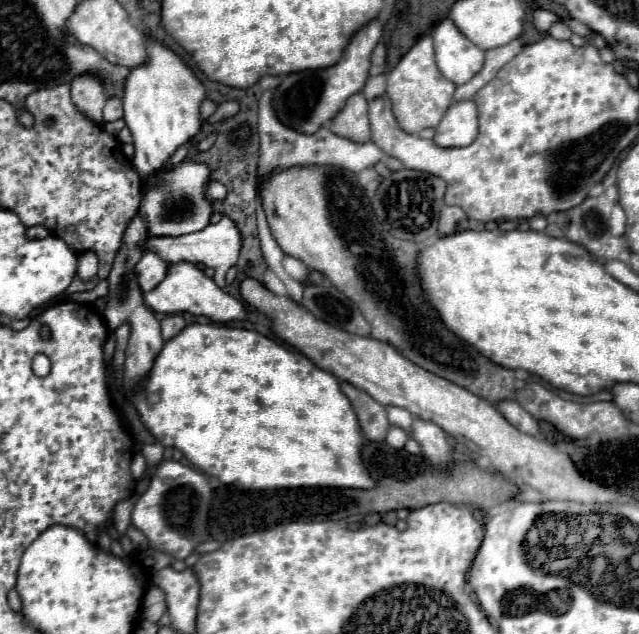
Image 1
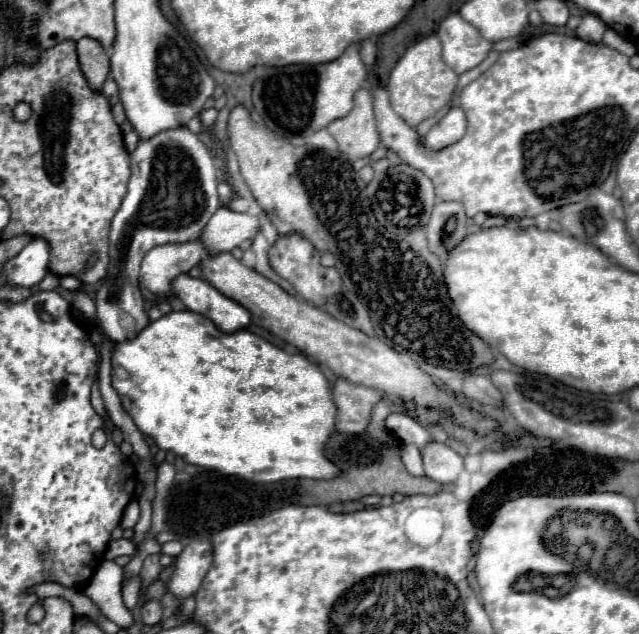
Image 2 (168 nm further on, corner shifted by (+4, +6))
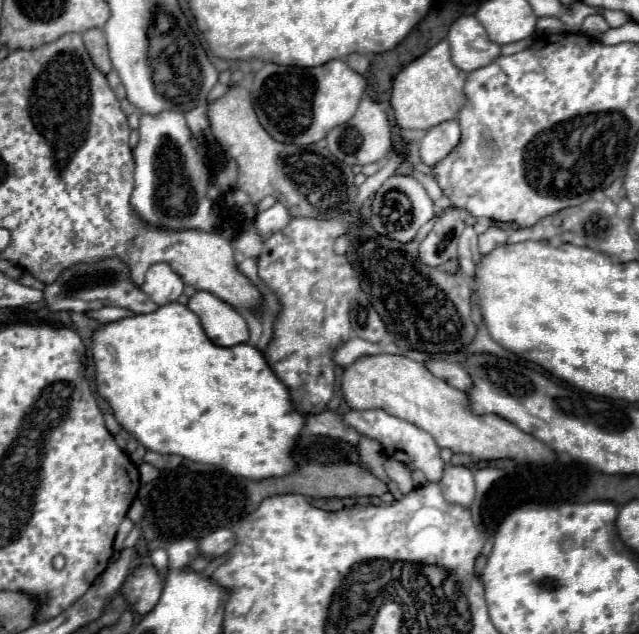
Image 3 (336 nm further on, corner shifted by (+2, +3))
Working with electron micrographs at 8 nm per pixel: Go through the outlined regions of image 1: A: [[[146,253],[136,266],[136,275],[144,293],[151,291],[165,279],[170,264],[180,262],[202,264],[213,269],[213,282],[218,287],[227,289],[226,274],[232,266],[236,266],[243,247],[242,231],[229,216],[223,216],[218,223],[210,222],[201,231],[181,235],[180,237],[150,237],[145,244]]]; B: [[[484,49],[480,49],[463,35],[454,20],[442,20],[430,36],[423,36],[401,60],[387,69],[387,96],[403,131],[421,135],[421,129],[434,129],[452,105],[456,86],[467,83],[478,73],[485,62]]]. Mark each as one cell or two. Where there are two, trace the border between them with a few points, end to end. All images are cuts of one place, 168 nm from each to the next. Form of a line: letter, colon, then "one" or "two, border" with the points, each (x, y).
A: two, border (146, 250), (155, 252), (169, 264)
B: two, border (431, 35), (436, 67), (456, 85)

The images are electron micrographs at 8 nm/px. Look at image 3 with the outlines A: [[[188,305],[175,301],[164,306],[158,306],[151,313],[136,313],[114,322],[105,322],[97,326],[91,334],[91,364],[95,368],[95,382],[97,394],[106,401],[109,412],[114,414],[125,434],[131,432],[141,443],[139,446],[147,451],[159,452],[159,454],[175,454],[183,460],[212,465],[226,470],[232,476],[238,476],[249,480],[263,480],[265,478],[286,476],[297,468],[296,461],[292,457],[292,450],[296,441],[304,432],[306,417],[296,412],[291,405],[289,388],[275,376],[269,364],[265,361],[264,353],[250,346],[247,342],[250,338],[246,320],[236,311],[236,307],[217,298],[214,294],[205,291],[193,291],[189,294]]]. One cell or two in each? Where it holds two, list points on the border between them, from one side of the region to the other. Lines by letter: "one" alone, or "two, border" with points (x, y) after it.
A: two, border (188, 305), (198, 318), (204, 333), (216, 345), (228, 347), (237, 343), (246, 343)

